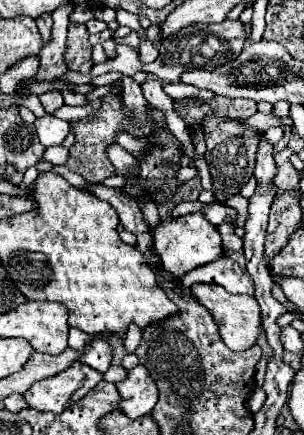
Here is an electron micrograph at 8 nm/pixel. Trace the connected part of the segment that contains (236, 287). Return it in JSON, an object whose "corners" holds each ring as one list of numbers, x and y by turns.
{"corners":[[228,255,216,263,208,263,200,269,194,269,192,273,188,273,188,277,182,277,182,281,188,287,192,287,194,283,216,283,234,295,254,295,256,289,250,275,240,269,238,263]]}

